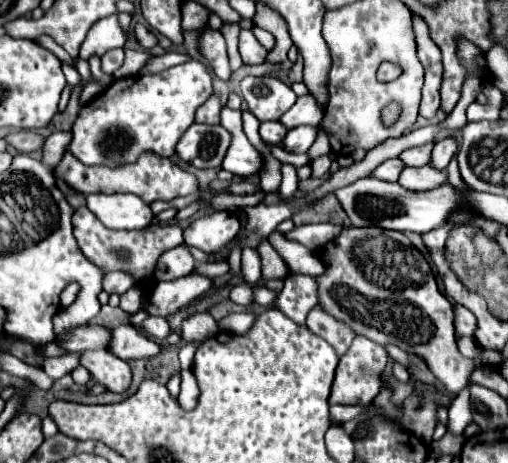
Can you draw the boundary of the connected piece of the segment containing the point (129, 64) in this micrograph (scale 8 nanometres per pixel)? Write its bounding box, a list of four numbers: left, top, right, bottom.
[114,47,150,79]

